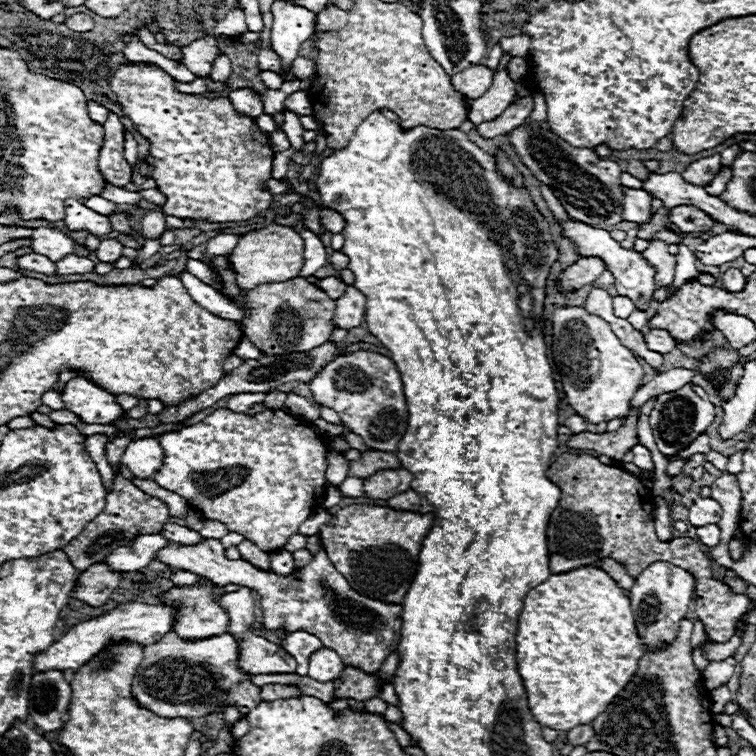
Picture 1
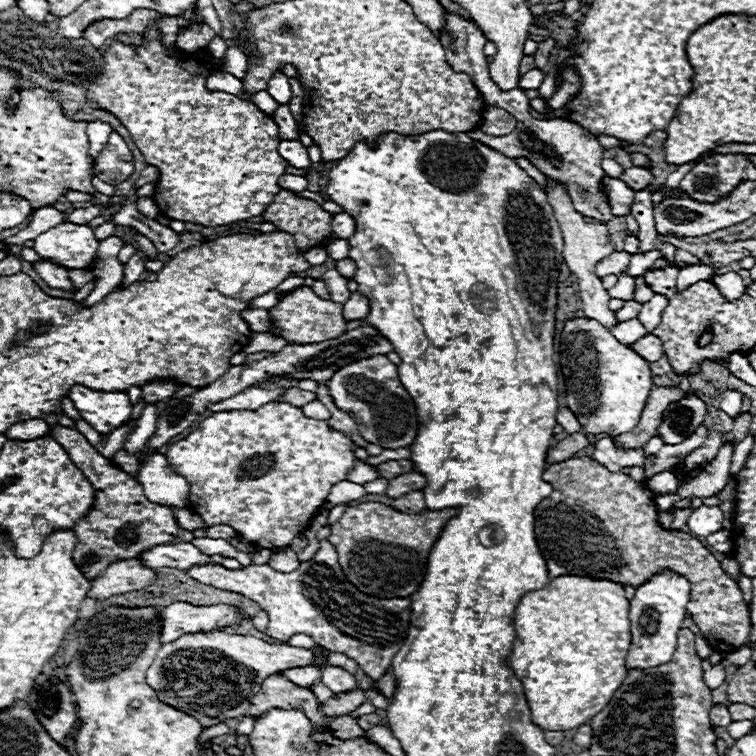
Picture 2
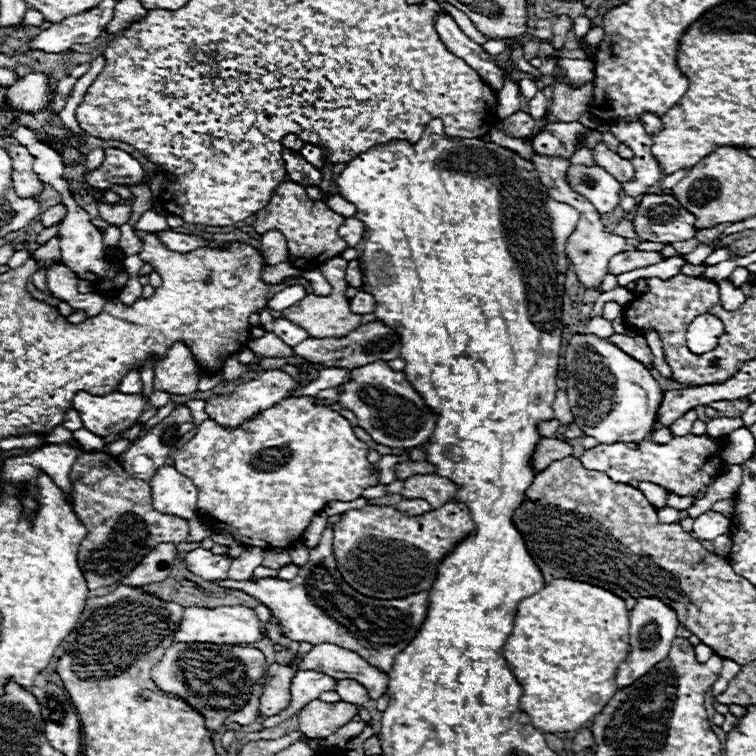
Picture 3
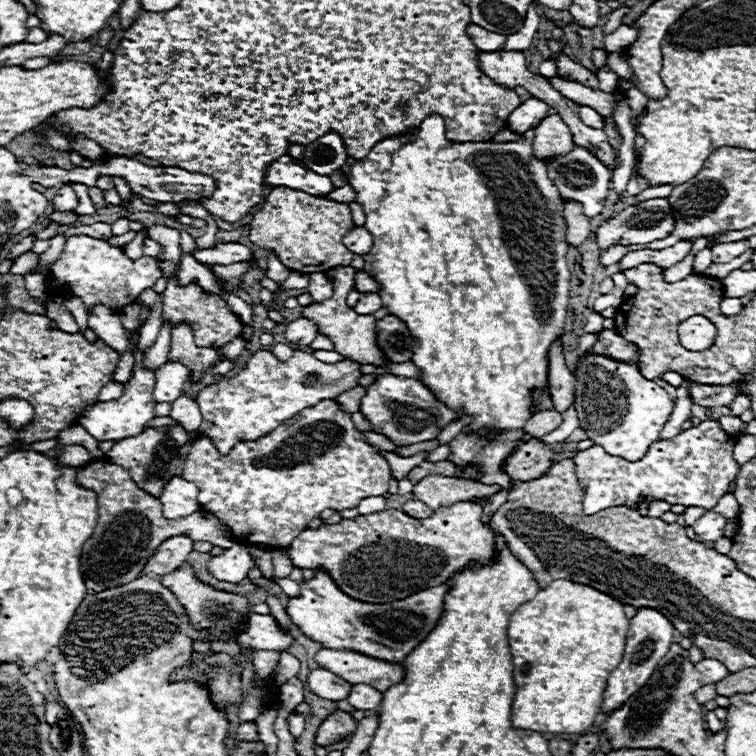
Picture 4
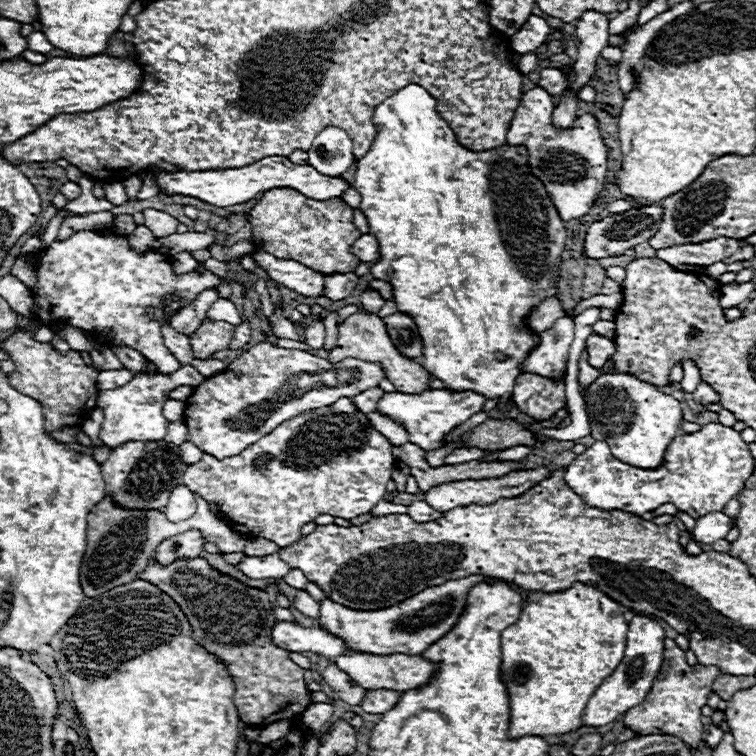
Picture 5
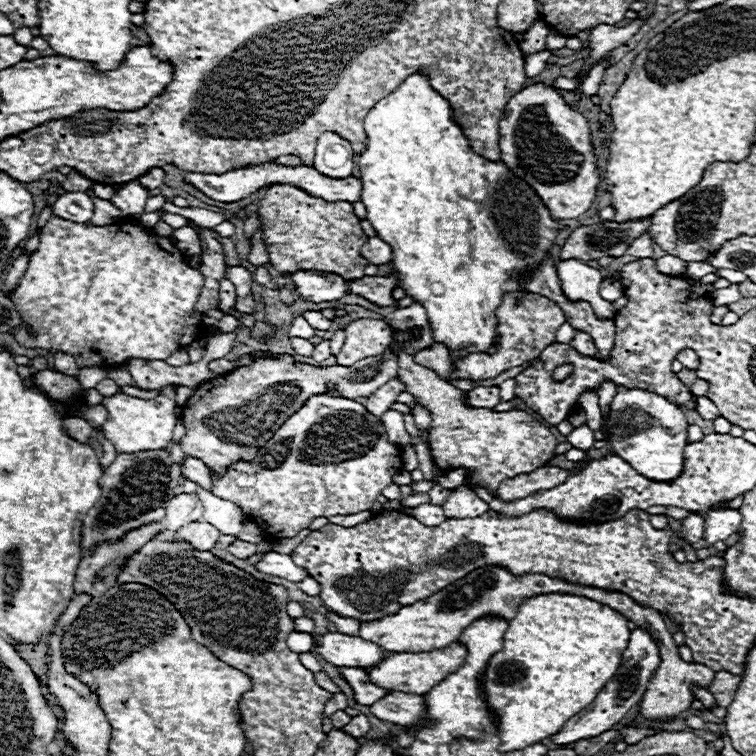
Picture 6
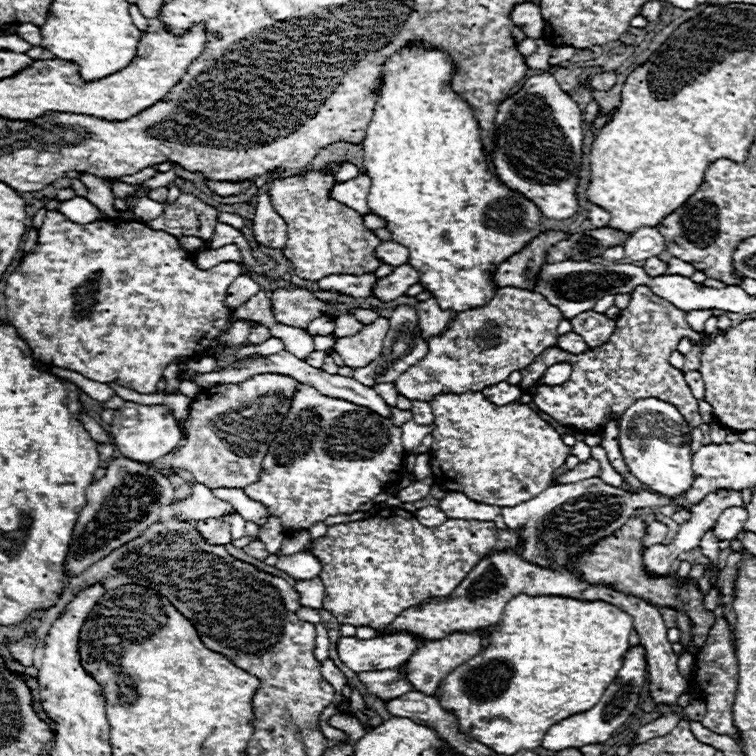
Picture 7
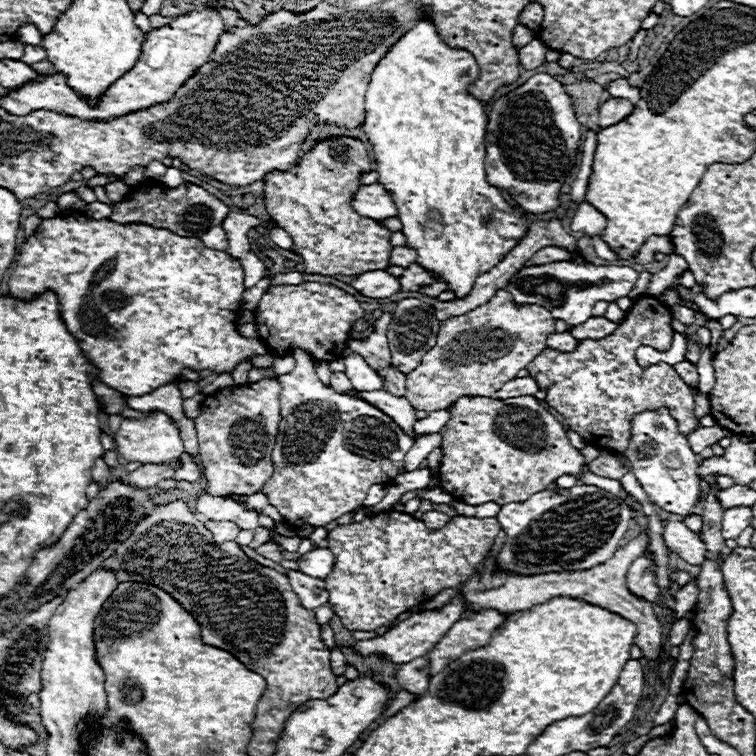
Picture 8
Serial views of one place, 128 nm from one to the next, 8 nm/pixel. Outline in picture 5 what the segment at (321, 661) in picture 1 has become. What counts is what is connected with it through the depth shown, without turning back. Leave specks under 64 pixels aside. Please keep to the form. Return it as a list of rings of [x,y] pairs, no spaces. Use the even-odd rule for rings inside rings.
[[[368,690],[368,700],[364,700],[362,708],[368,714],[386,714],[400,700],[400,692],[394,690]]]

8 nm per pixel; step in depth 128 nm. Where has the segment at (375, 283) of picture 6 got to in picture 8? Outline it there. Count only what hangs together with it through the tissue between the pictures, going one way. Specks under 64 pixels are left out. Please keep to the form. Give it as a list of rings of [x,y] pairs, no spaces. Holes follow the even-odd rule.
[[[412,264],[412,268],[406,268],[404,274],[400,276],[400,284],[402,284],[404,292],[420,290],[422,286],[430,286],[434,282],[440,282],[440,280],[436,276],[432,276],[426,268],[418,266],[418,264]]]

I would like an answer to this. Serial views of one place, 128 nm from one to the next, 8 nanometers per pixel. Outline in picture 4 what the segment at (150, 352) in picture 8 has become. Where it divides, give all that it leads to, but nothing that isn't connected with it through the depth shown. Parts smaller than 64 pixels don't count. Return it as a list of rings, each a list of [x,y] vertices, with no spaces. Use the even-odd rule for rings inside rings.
[[[70,236],[60,258],[52,264],[48,272],[50,294],[56,296],[78,296],[86,308],[92,312],[96,304],[102,304],[114,312],[120,312],[124,306],[132,304],[146,288],[154,288],[156,280],[162,278],[162,270],[152,256],[130,260],[122,248],[110,246],[108,242],[90,238],[90,236]],[[168,360],[156,370],[156,388],[154,400],[156,402],[172,402],[182,396],[188,378],[188,368],[180,362]]]

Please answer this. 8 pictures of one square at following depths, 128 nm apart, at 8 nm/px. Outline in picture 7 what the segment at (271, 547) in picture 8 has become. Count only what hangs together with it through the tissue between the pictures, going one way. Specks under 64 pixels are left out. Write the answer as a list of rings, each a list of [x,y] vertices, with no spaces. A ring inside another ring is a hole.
[[[254,540],[250,546],[244,548],[244,552],[250,554],[250,556],[254,556],[254,558],[258,558],[258,560],[264,560],[264,558],[270,556],[270,552],[264,546],[264,542],[260,542],[260,540]]]

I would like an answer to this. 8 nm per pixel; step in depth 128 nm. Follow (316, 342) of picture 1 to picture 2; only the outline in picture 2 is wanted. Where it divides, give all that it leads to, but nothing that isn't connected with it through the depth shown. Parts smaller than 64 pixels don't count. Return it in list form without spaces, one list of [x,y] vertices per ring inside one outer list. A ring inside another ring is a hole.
[[[300,286],[294,292],[290,292],[288,296],[284,296],[280,300],[280,304],[270,310],[270,316],[278,324],[278,328],[282,328],[280,336],[286,338],[288,342],[296,342],[296,344],[314,344],[314,342],[330,340],[334,336],[344,334],[346,324],[348,324],[342,316],[342,304],[318,298],[312,292],[312,288],[308,288],[308,286]]]

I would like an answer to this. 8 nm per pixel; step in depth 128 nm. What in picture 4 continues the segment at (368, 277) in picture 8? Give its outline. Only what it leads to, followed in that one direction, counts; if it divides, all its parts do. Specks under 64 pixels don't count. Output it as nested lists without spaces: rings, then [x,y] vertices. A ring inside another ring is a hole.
[[[226,242],[226,244],[218,244],[216,248],[210,250],[196,250],[196,260],[202,264],[222,264],[222,266],[230,266],[234,262],[250,262],[254,260],[254,252],[244,246],[244,244],[234,244],[234,242]]]

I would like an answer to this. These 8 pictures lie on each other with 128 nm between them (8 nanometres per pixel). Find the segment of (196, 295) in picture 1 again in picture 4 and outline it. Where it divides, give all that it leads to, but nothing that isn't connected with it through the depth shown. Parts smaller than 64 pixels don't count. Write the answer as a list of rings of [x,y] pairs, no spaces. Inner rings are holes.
[[[300,318],[300,320],[294,320],[286,326],[286,338],[294,344],[308,346],[314,342],[316,336],[318,336],[318,326],[312,320]]]

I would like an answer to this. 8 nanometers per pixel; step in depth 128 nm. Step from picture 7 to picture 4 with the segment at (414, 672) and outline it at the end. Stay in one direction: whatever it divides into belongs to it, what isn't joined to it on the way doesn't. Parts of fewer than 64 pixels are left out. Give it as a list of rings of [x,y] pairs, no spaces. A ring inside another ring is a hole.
[[[322,648],[314,656],[314,660],[322,668],[334,672],[336,676],[342,676],[350,684],[368,684],[372,688],[378,688],[380,692],[386,692],[396,682],[402,682],[406,676],[406,670],[400,662],[392,664],[352,650]]]

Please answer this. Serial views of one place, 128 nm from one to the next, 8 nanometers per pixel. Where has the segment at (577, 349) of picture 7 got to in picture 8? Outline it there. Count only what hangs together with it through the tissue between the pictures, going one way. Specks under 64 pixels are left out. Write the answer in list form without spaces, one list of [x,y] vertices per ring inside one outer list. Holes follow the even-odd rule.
[[[554,332],[552,336],[548,336],[546,340],[548,348],[554,348],[554,350],[560,350],[560,352],[572,352],[578,344],[578,340],[570,334],[570,332]]]

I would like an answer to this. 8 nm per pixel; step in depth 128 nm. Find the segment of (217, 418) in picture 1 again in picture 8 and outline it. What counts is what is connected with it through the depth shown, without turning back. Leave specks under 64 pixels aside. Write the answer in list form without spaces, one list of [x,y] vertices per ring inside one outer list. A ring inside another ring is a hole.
[[[296,352],[294,358],[296,368],[290,374],[278,376],[282,386],[282,420],[278,424],[278,436],[272,450],[272,462],[276,472],[272,474],[272,480],[264,484],[262,492],[288,524],[312,524],[318,528],[360,506],[372,484],[384,484],[384,480],[388,483],[391,480],[386,478],[396,478],[398,474],[406,472],[404,456],[414,444],[414,438],[410,438],[390,416],[368,404],[366,400],[358,396],[344,396],[346,400],[342,400],[342,396],[330,396],[330,390],[318,380],[312,358],[306,352]]]

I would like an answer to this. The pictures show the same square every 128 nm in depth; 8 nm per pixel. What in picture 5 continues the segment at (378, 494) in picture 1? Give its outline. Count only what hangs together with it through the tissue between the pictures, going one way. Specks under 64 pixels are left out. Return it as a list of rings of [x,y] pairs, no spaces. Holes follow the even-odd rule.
[[[538,466],[532,470],[516,470],[516,472],[508,472],[506,476],[500,478],[488,478],[488,480],[458,480],[458,482],[446,482],[440,486],[430,488],[424,496],[424,500],[428,500],[428,504],[432,504],[432,508],[436,508],[438,512],[448,512],[452,508],[458,506],[470,506],[470,504],[494,504],[500,498],[516,498],[520,494],[524,494],[528,488],[540,484],[542,480],[550,478],[552,470],[548,466]]]

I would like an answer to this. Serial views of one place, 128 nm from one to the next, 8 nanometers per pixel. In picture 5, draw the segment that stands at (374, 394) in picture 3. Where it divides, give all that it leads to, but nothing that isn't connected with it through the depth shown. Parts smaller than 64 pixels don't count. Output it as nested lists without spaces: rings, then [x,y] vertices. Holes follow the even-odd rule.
[[[428,390],[428,392],[422,392],[422,394],[394,392],[394,394],[384,394],[382,396],[382,400],[378,404],[378,412],[394,418],[396,422],[402,422],[408,430],[410,442],[428,452],[428,450],[440,448],[444,434],[448,434],[454,426],[466,422],[470,416],[480,412],[486,400],[488,400],[486,396],[482,396],[478,392],[472,392],[472,390],[468,390],[468,392]]]

